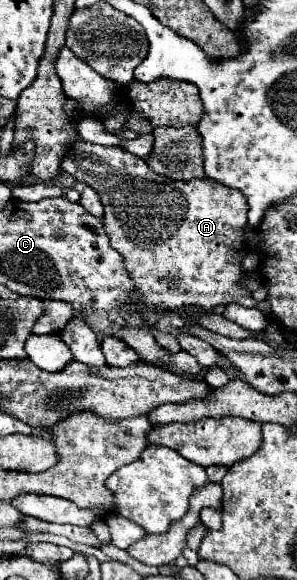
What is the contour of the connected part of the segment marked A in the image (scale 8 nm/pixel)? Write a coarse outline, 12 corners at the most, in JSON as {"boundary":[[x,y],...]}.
{"boundary":[[74,141],[152,309],[254,307],[242,193]]}

